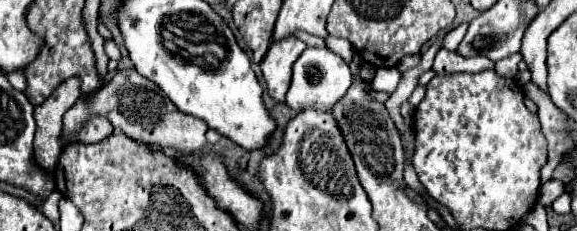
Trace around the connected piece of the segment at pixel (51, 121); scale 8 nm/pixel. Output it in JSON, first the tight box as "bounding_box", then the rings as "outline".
{"bounding_box":[33,78,81,168],"outline":[[[71,78],[65,80],[51,96],[35,106],[33,118],[37,122],[35,132],[35,154],[43,168],[53,168],[57,164],[57,158],[61,154],[59,134],[61,134],[61,118],[63,114],[75,104],[75,100],[81,96],[79,92],[79,80]]]}

